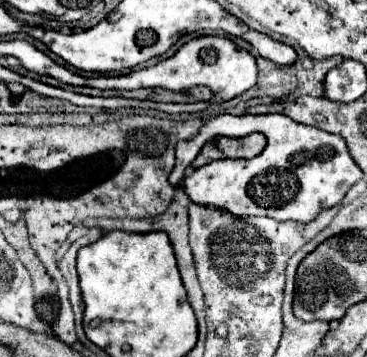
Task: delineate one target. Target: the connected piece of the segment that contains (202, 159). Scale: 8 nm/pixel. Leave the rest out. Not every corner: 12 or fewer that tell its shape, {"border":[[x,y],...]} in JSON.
{"border":[[266,136],[214,138],[196,156],[192,168],[220,158],[254,158]]}

